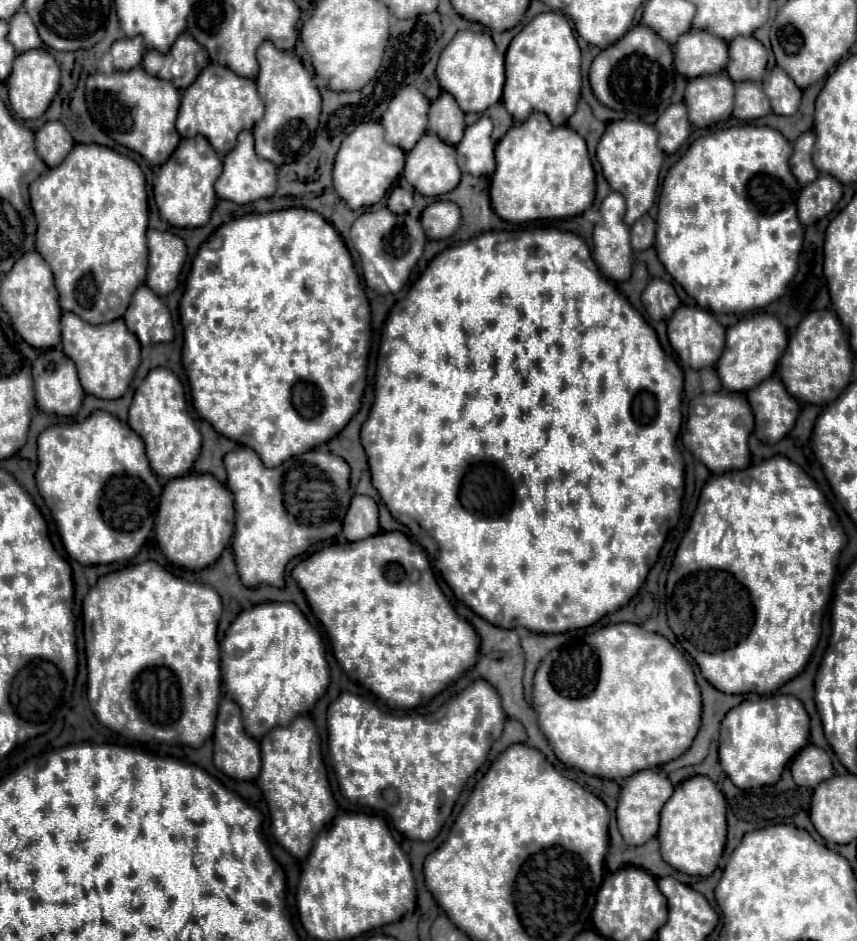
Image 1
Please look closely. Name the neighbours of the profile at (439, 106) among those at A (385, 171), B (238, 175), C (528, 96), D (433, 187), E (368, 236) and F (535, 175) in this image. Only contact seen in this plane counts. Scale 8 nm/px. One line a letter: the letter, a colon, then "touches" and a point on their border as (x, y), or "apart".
A: apart
B: apart
C: apart
D: touches (440, 139)
E: apart
F: apart

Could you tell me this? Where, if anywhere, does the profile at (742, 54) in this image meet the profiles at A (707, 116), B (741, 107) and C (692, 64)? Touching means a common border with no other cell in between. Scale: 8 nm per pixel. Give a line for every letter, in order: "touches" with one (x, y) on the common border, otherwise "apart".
A: touches (729, 78)
B: touches (748, 80)
C: touches (727, 58)

